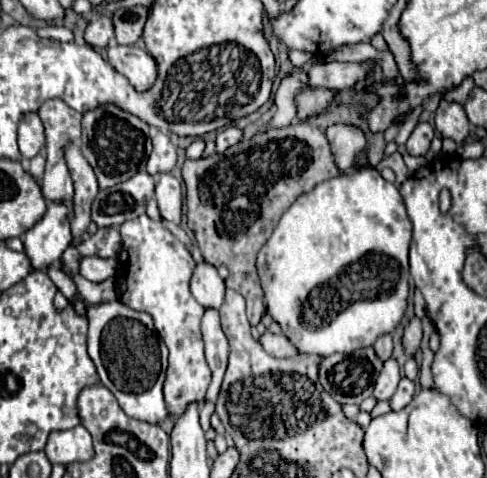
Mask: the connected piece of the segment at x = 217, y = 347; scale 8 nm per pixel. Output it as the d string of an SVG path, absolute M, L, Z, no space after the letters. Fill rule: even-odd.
M208 309L202 319L202 337L206 345L206 361L212 369L212 383L206 393L204 407L200 409L200 425L202 429L210 429L210 417L216 407L216 397L222 385L222 377L228 363L228 341L220 329L220 317L216 309Z

